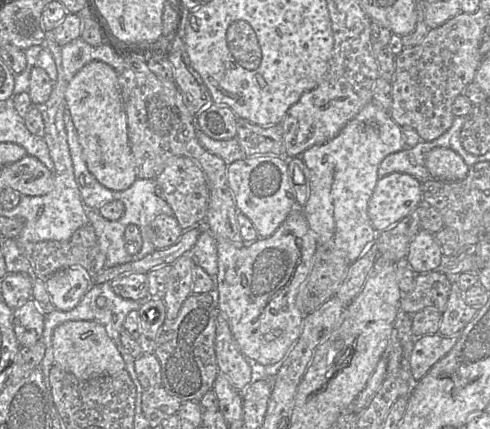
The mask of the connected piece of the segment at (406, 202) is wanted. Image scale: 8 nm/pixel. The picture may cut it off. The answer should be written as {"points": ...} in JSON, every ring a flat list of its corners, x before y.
{"points":[[405,173,379,178,368,204,368,216,380,233,395,225,423,203,422,184]]}

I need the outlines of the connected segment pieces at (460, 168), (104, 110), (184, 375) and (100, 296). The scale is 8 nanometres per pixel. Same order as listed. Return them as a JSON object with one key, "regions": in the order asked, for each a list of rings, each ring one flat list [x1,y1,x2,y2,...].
{"regions":[[[443,147,429,151,425,165,433,179,444,182,461,181,469,171,469,166,459,154]],[[92,61,80,69,71,79,66,87,64,96,65,105,73,125,73,132,79,139,82,156,88,170,99,183,110,190,120,191,128,189,138,177,129,145,127,115,122,103,117,72,103,62]],[[215,290,191,294,182,304,176,318,164,322,158,334,154,355,160,363,162,386,182,403,199,401,212,390,220,374,215,353,217,318,220,313]],[[104,282,102,284,96,284,94,285,82,298,80,303,72,310,69,311,61,311,61,310,54,310,45,316,45,326,44,326,44,332,41,340,44,341,47,347,51,346,51,340,54,329,59,326,60,324,67,322,67,321,78,321,78,320,86,320,86,321,94,321,101,325,103,325,107,331,107,334,115,341,115,343,118,344,118,338,122,331,124,331,123,324,127,317,127,315,134,310,137,310,140,308,140,306,147,301,148,299,159,299,159,298,145,298,140,299,137,301,125,299,118,295,116,295,113,292,113,289,110,285,110,282]]]}

